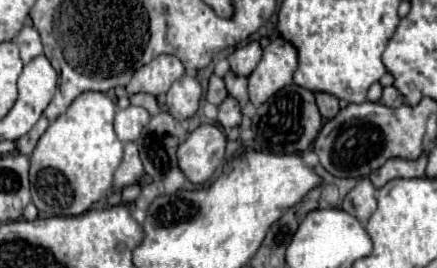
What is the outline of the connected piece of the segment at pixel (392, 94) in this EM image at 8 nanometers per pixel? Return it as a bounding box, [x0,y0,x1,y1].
[381,85,405,107]

